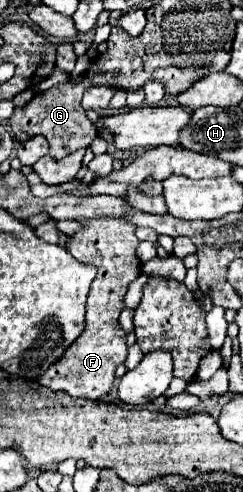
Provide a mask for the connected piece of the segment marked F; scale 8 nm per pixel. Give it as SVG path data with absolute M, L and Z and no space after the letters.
M94 218L80 220L80 224L82 230L68 238L66 248L82 264L92 264L98 268L86 304L86 328L76 338L76 344L72 344L72 348L68 348L68 352L52 368L48 368L44 376L40 376L38 384L54 392L68 392L76 398L98 400L112 388L116 368L126 362L126 332L118 324L118 316L126 308L124 294L128 284L142 274L142 262L136 256L140 240L136 238L136 226L124 218Z

